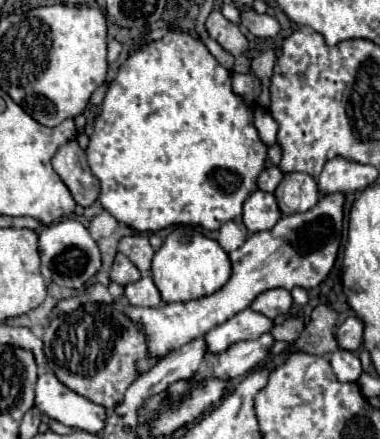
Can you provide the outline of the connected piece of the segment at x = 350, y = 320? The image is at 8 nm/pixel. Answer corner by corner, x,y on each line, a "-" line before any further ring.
356,315
346,317
336,329
338,345
340,349
346,351
356,351
362,345
362,337
364,337
364,323

